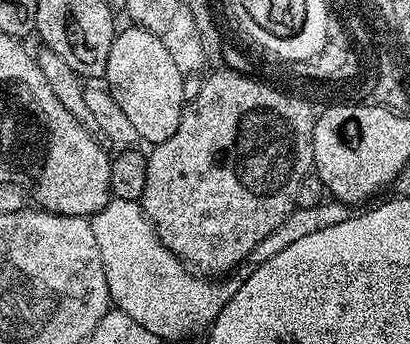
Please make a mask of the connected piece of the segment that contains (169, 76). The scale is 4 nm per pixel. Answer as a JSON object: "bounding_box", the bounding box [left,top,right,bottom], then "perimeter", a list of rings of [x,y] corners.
{"bounding_box":[104,28,184,146],"perimeter":[[[129,28],[123,33],[122,30],[115,32],[114,42],[108,51],[104,85],[114,96],[116,103],[120,103],[120,108],[124,111],[124,115],[128,115],[132,127],[136,127],[139,138],[143,142],[150,141],[151,146],[156,146],[164,143],[164,139],[172,139],[172,135],[176,135],[176,127],[180,127],[180,115],[184,108],[182,99],[184,73],[179,62],[178,65],[174,62],[169,47],[162,42],[163,38],[159,34],[150,33],[147,29]]]}

